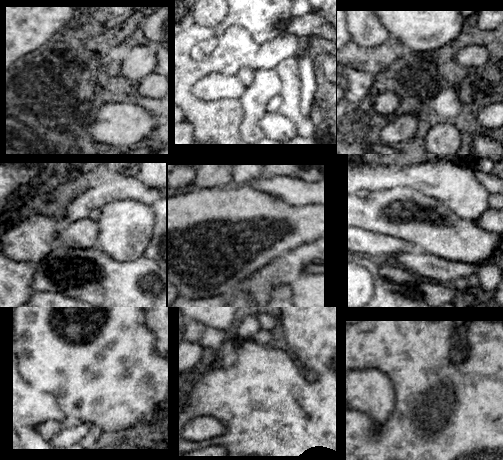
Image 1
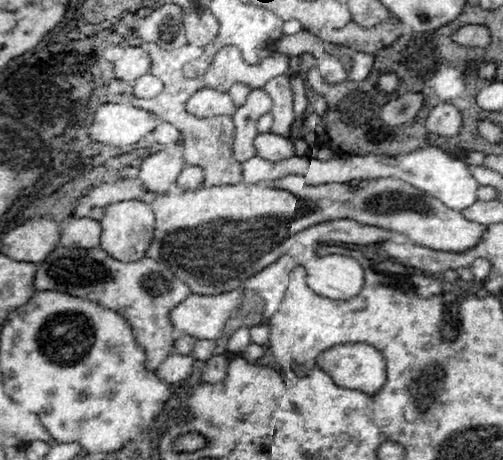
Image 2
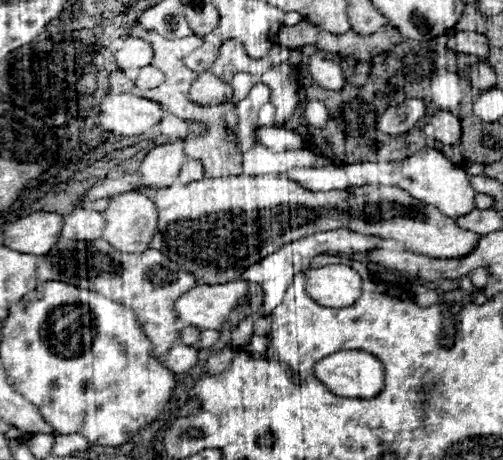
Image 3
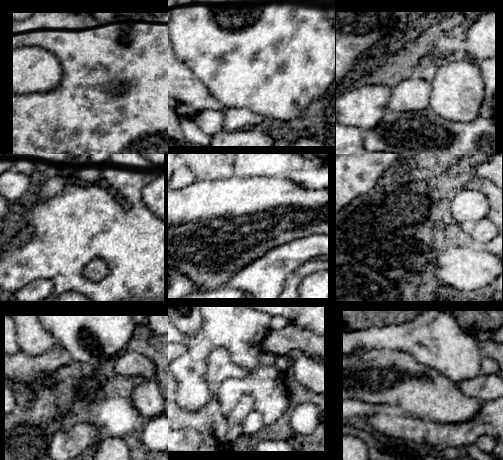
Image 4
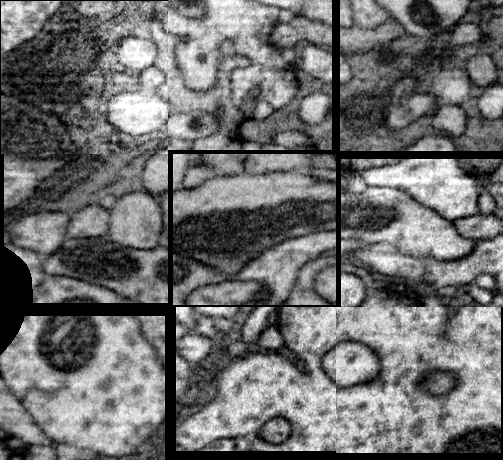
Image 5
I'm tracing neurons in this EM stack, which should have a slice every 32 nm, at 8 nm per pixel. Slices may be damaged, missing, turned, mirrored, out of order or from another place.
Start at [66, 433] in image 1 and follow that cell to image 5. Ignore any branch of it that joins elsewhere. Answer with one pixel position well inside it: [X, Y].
[66, 453]

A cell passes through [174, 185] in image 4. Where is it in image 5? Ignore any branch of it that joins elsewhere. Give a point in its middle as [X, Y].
[196, 176]

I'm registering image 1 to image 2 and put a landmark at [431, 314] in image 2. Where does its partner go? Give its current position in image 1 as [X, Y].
[439, 337]

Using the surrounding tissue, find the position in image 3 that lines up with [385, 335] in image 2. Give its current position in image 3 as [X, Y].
[383, 344]

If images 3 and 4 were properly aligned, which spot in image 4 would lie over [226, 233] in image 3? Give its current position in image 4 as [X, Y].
[217, 238]

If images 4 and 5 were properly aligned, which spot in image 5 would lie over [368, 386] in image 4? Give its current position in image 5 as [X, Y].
[366, 224]

